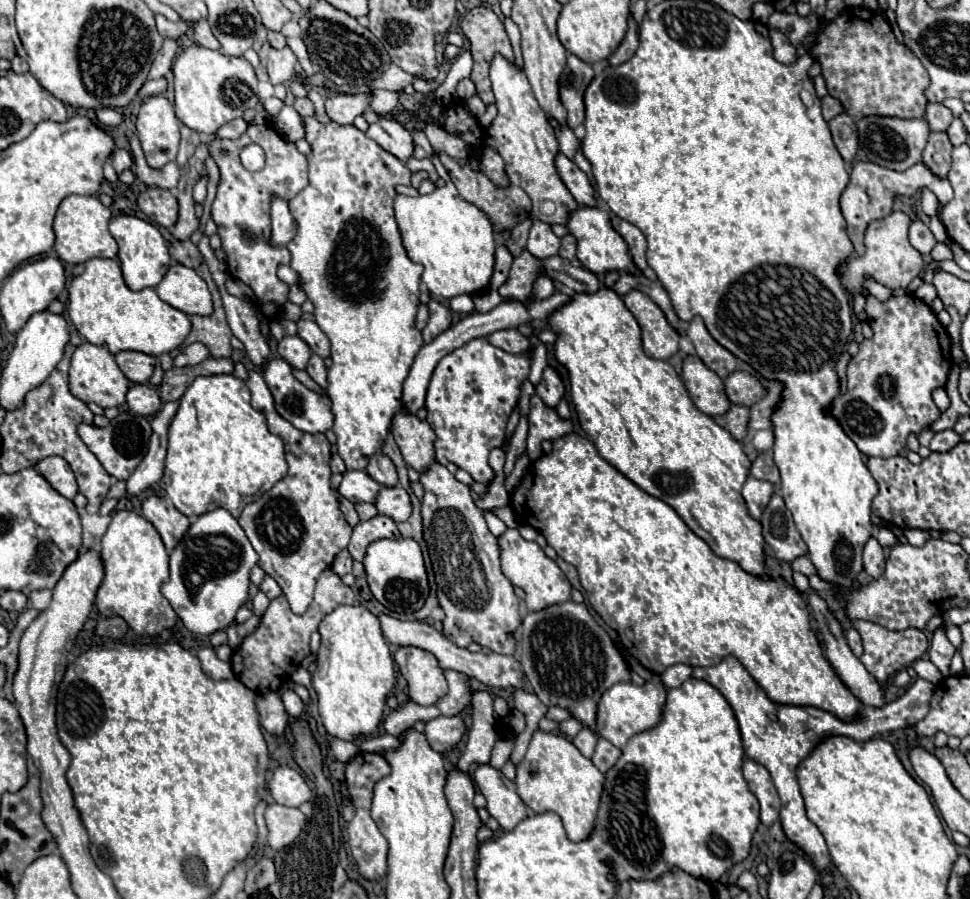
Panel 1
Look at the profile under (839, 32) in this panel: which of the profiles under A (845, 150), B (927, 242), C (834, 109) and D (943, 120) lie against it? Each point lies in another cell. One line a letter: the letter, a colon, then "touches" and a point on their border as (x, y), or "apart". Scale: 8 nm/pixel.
A: touches (850, 115)
B: apart
C: touches (838, 100)
D: touches (925, 110)

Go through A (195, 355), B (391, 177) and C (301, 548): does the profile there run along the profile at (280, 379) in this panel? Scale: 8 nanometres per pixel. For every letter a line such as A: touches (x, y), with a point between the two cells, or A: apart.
A: apart
B: touches (332, 410)
C: touches (279, 413)

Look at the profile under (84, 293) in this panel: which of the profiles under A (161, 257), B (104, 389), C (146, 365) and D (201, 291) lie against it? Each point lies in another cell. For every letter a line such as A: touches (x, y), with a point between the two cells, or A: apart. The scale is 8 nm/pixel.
A: touches (125, 280)
B: touches (99, 345)
C: touches (136, 351)
D: touches (168, 303)

